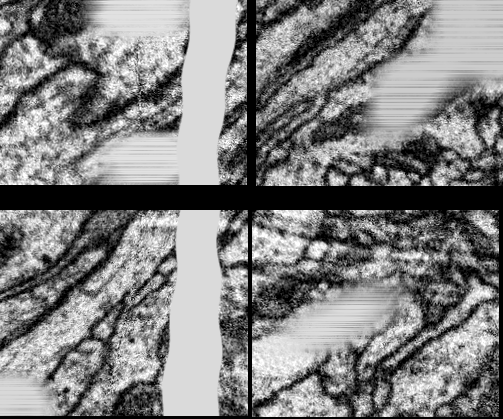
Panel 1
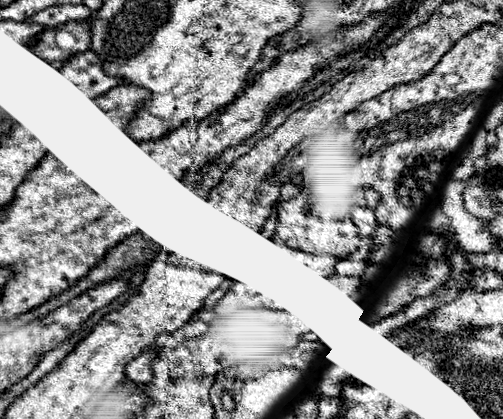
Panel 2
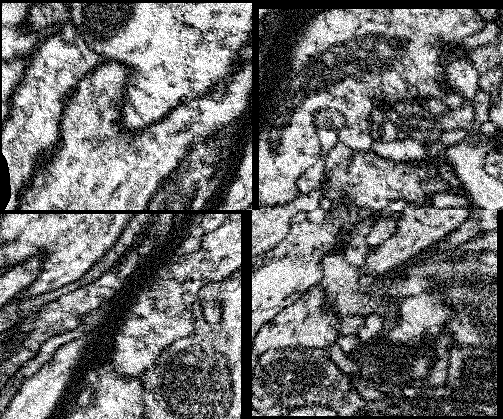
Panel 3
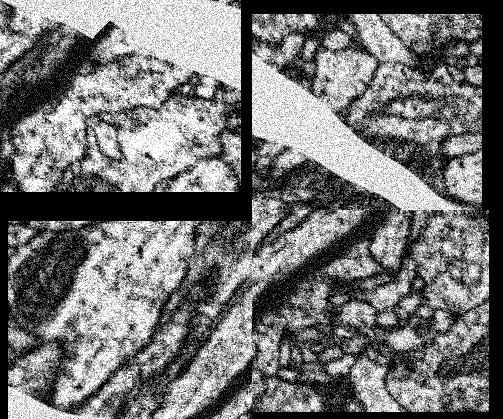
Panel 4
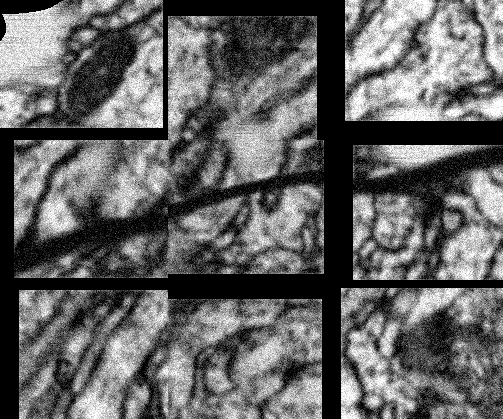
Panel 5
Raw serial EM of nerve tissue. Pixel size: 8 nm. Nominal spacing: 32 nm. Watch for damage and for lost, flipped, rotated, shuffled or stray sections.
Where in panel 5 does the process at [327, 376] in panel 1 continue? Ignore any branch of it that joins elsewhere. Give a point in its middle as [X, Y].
[488, 378]

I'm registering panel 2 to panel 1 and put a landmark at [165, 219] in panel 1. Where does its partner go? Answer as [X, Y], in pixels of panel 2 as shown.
[191, 270]

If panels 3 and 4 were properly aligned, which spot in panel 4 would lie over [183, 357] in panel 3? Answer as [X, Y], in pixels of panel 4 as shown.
[82, 186]

